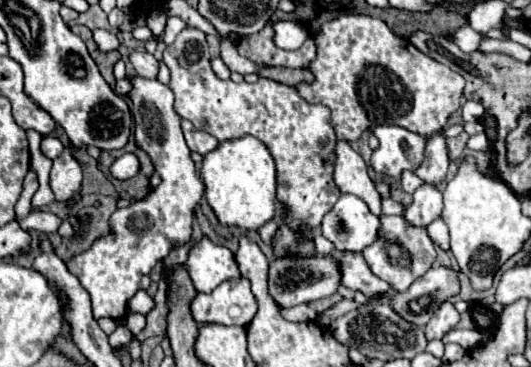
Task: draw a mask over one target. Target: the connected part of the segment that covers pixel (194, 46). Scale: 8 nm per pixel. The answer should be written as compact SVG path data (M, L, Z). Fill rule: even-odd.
M186 27L176 41L166 47L162 61L172 75L168 87L176 97L174 111L218 141L236 139L238 135L254 135L260 139L276 161L278 201L286 209L286 223L292 229L308 227L312 231L318 227L340 195L332 179L336 135L330 125L330 111L304 101L294 87L274 79L258 77L256 83L218 79L210 67L206 35L198 29Z

